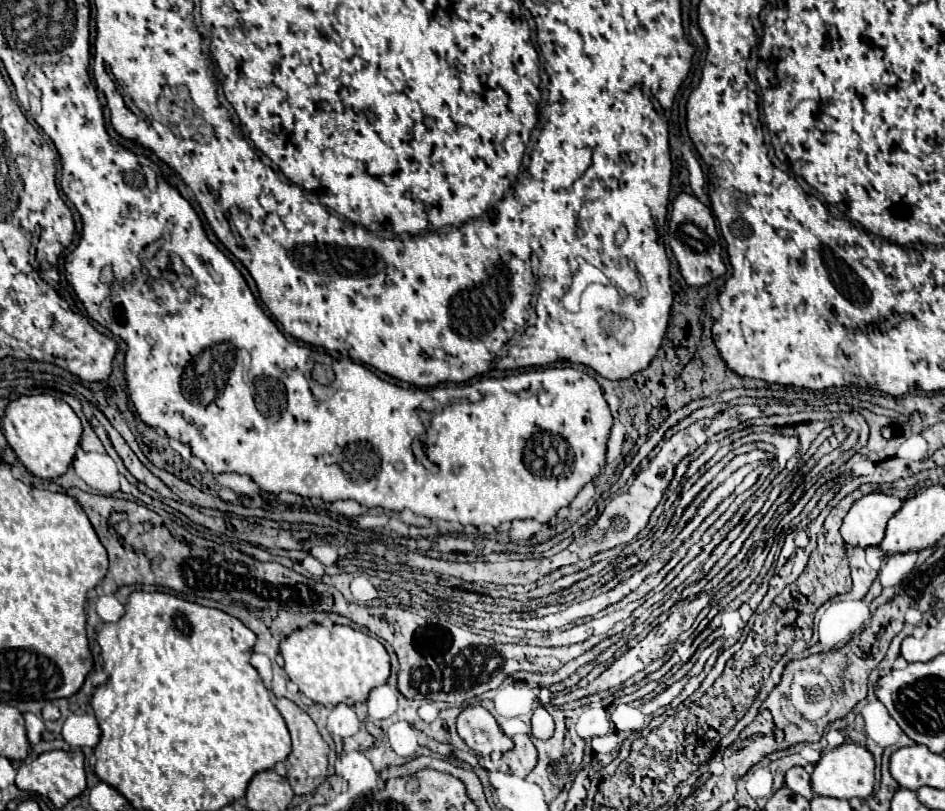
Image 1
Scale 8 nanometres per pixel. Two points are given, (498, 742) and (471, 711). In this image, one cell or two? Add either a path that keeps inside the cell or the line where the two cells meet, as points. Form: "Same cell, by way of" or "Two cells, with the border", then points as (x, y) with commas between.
Same cell, by way of (487, 726)

